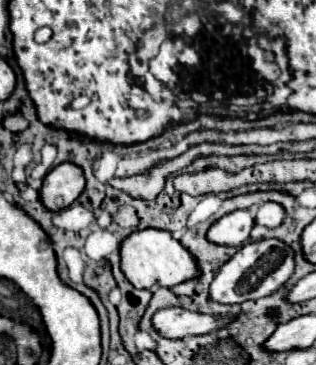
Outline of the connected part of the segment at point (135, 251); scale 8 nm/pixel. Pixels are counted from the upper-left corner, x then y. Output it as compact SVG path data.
M154 228L132 232L130 236L126 236L122 240L122 244L120 244L120 268L126 276L126 280L134 288L146 288L146 290L150 290L154 284L176 286L184 280L198 276L198 268L196 268L194 258L190 256L190 252L186 248L182 248L180 242L170 236L170 232L154 230Z

